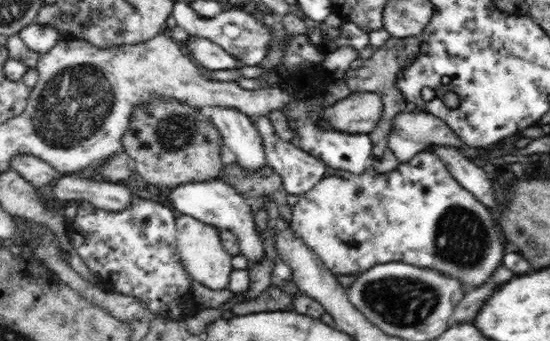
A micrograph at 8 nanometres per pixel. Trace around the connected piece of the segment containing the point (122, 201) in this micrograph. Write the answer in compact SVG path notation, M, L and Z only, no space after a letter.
M78 173L58 177L52 191L54 198L63 202L79 199L111 212L128 209L137 197L128 185L92 181L79 177Z

